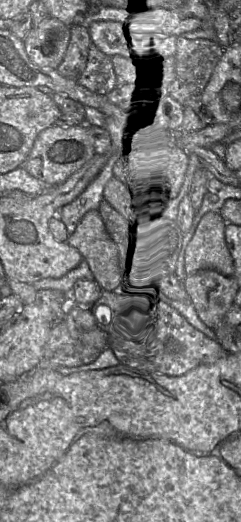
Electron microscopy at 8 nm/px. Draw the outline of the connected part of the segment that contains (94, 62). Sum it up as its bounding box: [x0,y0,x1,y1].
[76,45,117,95]

